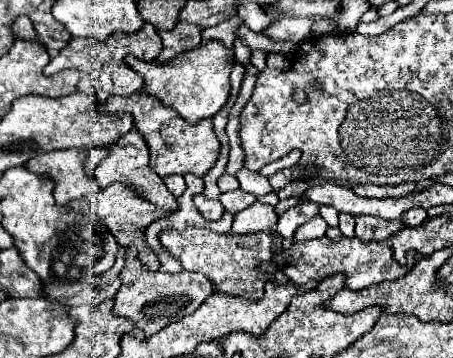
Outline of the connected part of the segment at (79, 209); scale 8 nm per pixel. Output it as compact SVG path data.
M113 183L107 189L101 189L97 193L91 193L91 195L85 195L81 199L75 199L75 201L69 203L69 209L75 211L75 213L83 213L83 215L85 213L95 213L101 219L101 223L109 229L109 233L117 239L119 245L135 247L139 251L137 259L145 265L147 271L157 271L159 269L159 261L157 261L155 253L149 251L149 247L145 247L143 231L145 231L145 227L149 223L153 223L155 219L168 216L171 211L157 211L151 203L147 203L139 195L133 195L133 191L127 191L127 187L121 185L121 183Z

